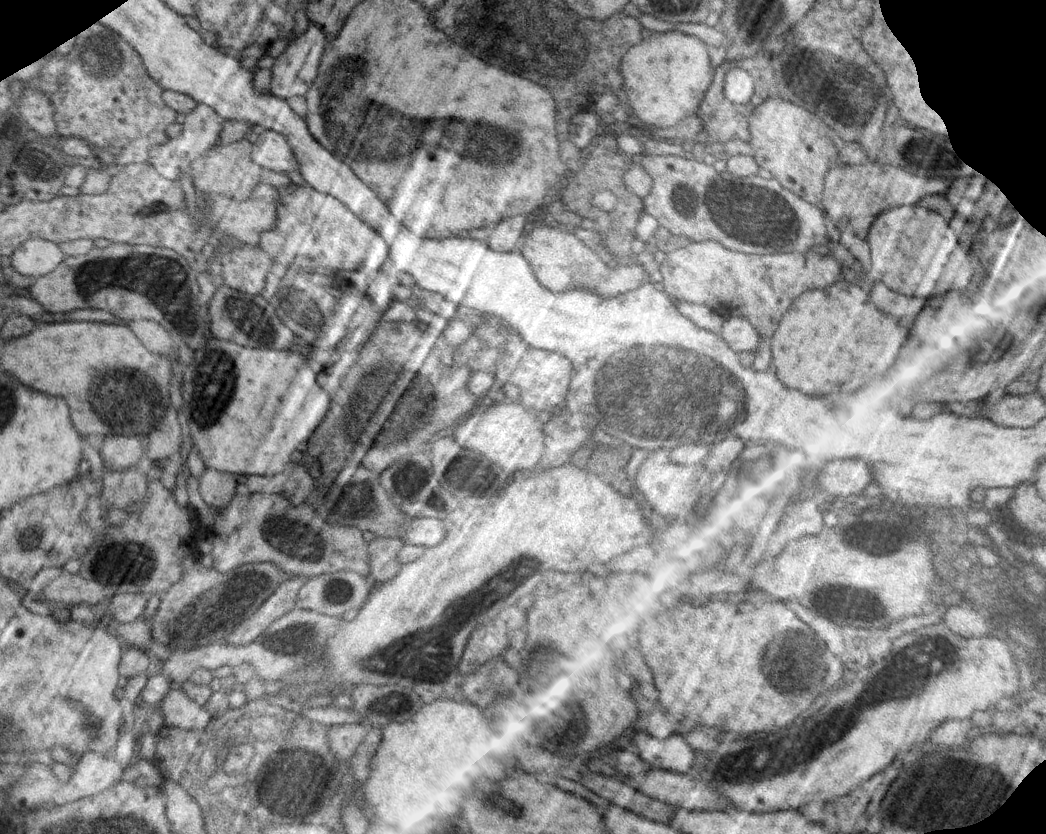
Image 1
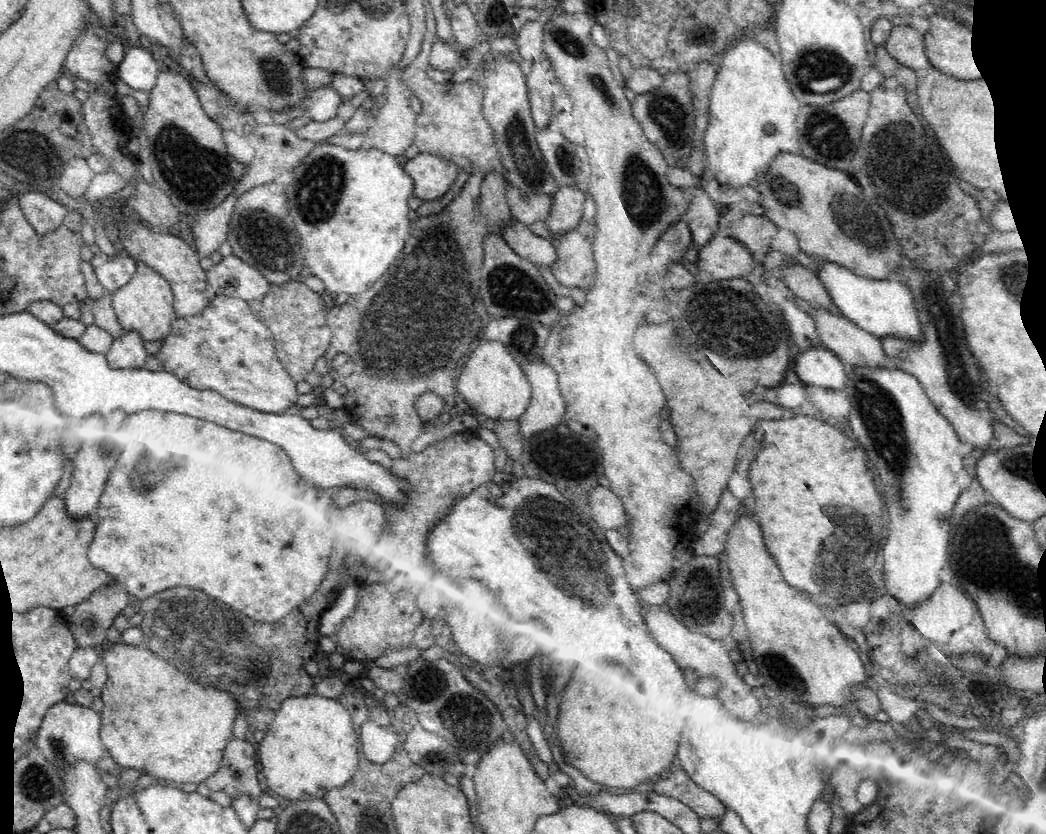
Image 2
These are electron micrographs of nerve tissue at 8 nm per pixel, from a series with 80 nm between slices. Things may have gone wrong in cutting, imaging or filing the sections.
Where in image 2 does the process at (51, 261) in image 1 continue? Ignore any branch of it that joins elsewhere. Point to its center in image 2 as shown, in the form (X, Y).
(138, 69)

